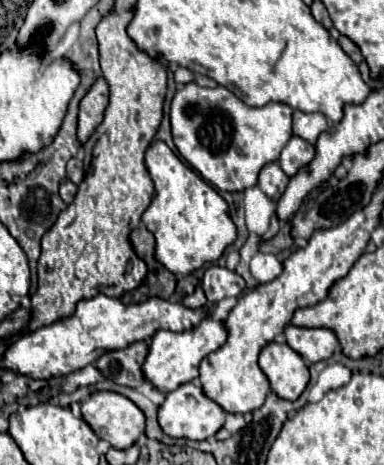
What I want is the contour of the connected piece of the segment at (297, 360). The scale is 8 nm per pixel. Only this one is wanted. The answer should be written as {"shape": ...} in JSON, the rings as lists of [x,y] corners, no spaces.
{"shape":[[[268,343],[258,363],[270,379],[272,391],[282,399],[298,399],[310,381],[306,361],[288,343]]]}

